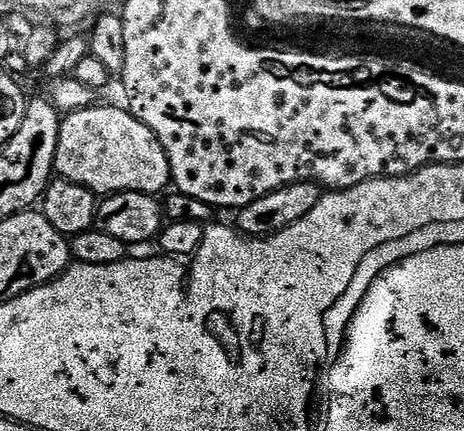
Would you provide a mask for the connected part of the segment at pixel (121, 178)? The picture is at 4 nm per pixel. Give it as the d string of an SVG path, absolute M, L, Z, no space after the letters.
M103 104L71 111L61 121L55 173L71 182L82 184L87 190L96 191L100 196L118 194L122 190L160 196L169 189L167 186L172 182L172 169L158 136L154 136L154 132L146 128L146 124L142 124L142 120L135 118L127 109L119 110L116 106Z

